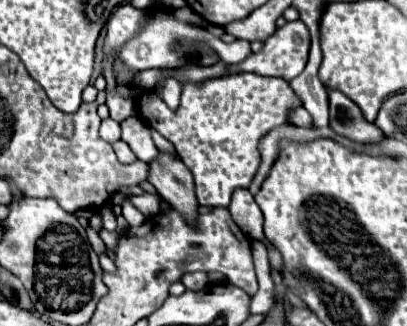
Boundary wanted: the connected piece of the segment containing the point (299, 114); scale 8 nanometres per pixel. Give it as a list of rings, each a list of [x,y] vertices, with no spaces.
[[[302,106],[296,108],[293,113],[291,113],[289,120],[296,126],[308,128],[312,126],[312,117]]]

